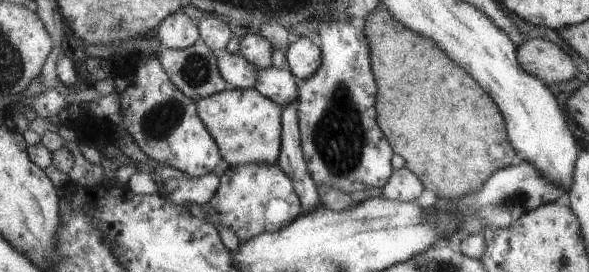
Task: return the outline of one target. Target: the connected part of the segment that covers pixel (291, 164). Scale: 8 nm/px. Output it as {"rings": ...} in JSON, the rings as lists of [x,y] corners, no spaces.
{"rings":[[[297,102],[287,106],[282,115],[282,150],[278,164],[293,180],[303,203],[303,213],[322,205],[316,181],[311,175],[302,144],[299,108]]]}

